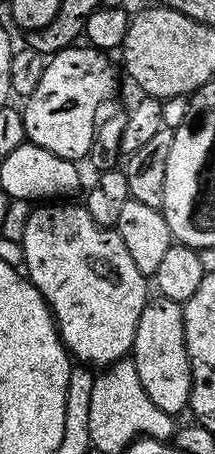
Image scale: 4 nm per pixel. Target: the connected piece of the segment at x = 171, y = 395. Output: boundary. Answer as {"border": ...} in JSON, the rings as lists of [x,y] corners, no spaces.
{"border":[[[161,294],[147,299],[144,310],[140,314],[140,322],[136,322],[136,338],[132,349],[132,371],[140,374],[140,383],[144,386],[148,398],[160,406],[160,410],[177,414],[190,403],[190,391],[192,390],[192,370],[190,369],[190,359],[186,349],[186,339],[184,338],[184,318],[182,317],[182,304],[172,301]]]}

